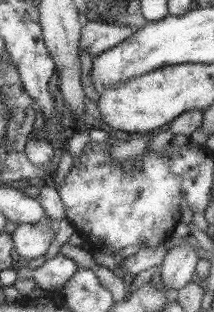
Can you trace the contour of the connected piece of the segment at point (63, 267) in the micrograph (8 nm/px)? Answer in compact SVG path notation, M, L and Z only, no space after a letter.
M58 252L54 258L46 260L39 267L18 269L17 277L32 278L35 282L36 293L58 292L78 268L73 261L72 258L66 258Z

